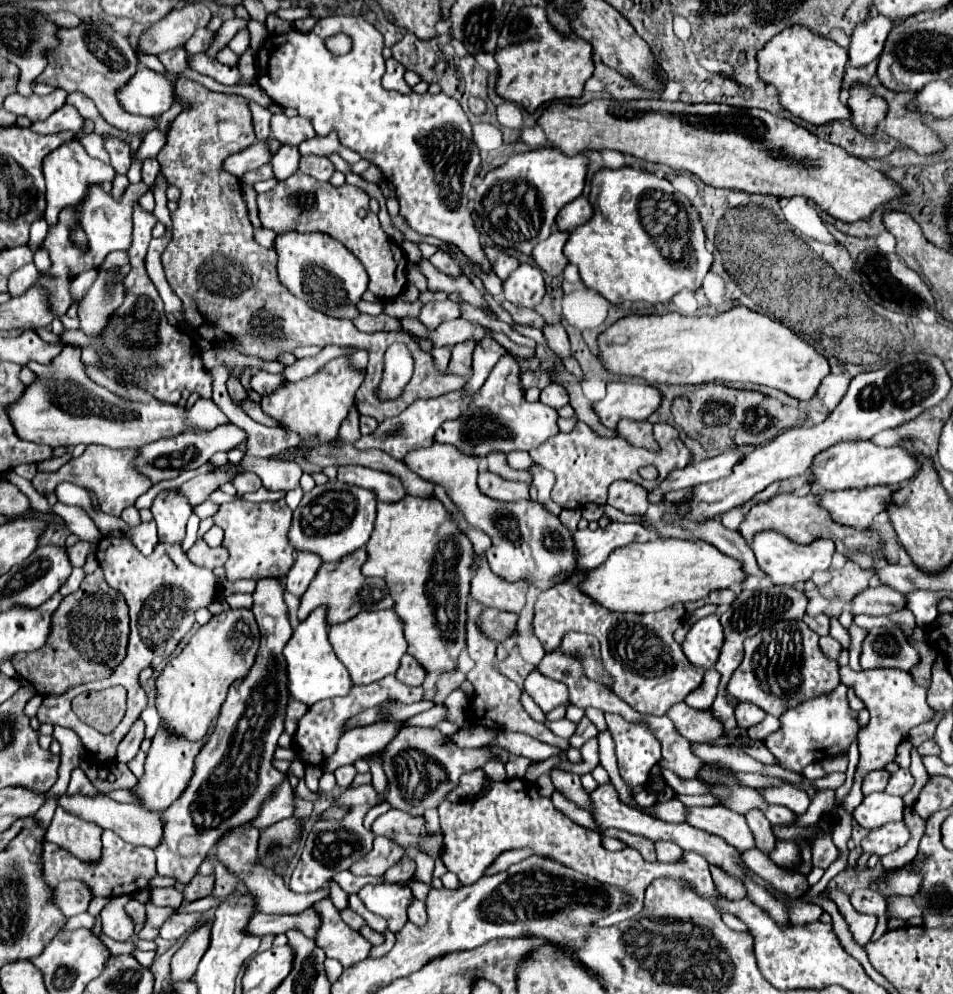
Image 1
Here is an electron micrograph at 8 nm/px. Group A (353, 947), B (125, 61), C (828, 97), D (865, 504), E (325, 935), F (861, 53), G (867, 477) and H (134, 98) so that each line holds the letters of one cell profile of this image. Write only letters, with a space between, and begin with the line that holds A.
A E
B
C
D
F
G
H

